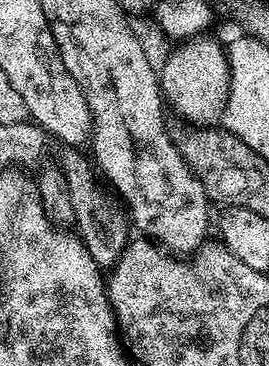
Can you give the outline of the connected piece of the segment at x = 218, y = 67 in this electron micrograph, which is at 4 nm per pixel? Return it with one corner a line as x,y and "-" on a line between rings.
199,36
183,41
179,50
171,52
160,66
162,97
174,105
183,123
194,128
214,128
221,123
230,91
230,65
226,59
227,47
211,36

